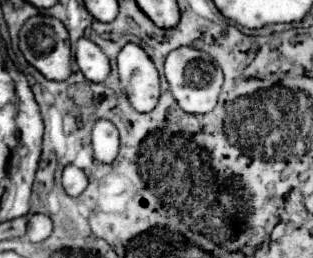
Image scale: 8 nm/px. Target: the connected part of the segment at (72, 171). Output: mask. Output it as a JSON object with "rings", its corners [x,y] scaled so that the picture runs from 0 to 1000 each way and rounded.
{"rings":[[[220,636],[208,659],[201,659],[201,682],[195,682],[195,713],[208,729],[208,744],[220,760],[252,760],[272,729],[278,729],[278,682],[265,659],[252,659],[246,643]]]}

